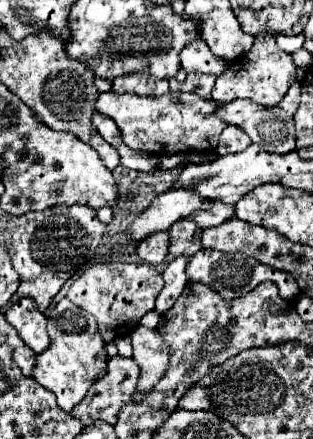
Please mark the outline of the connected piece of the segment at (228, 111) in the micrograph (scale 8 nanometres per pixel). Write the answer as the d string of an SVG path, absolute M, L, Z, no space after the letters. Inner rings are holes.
M232 101L232 103L224 103L216 115L220 119L224 119L226 123L230 125L236 125L240 129L244 129L250 139L254 143L258 143L264 151L270 151L270 153L290 153L296 149L296 131L294 131L294 119L292 115L288 115L284 109L280 107L262 107L262 105L254 105L252 101Z

